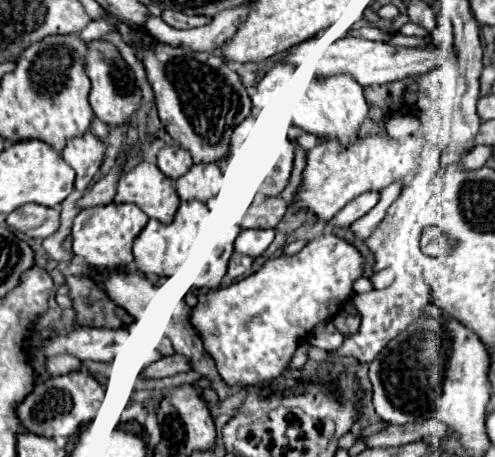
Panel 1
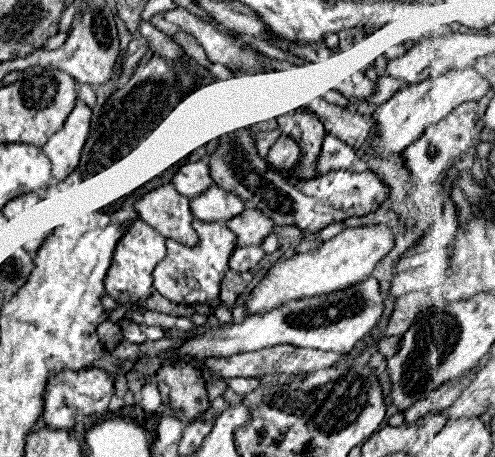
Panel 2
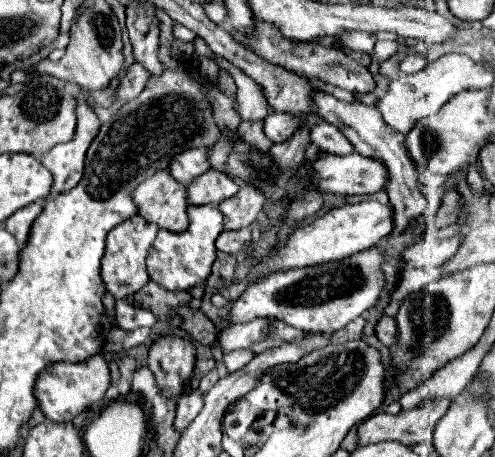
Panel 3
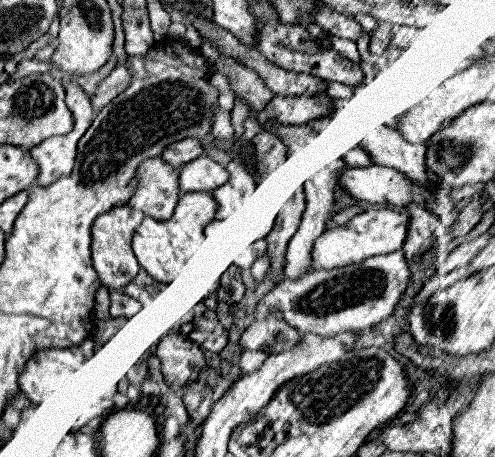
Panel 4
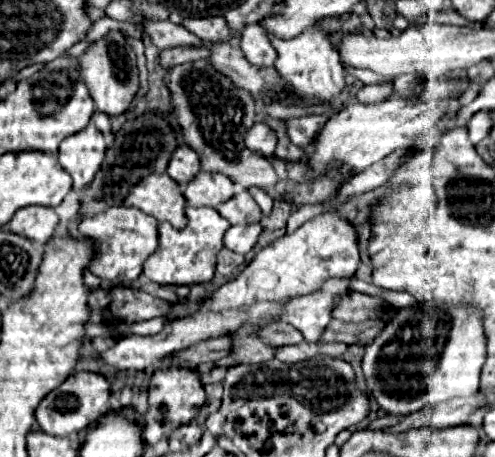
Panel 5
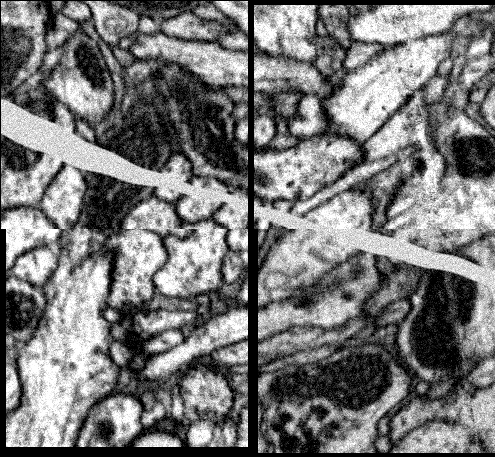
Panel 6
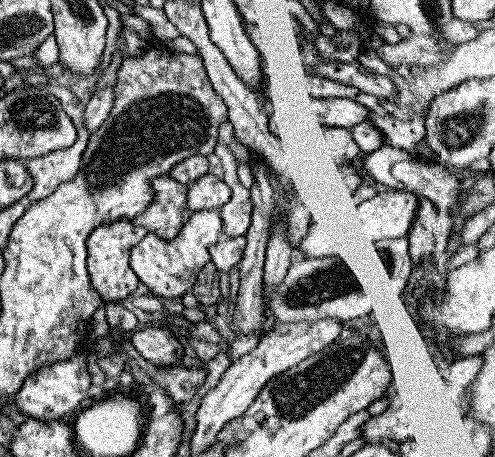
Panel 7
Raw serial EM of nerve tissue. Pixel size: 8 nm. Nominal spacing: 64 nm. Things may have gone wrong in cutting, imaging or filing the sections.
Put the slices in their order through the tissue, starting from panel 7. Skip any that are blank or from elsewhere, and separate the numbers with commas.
7, 4, 3, 2, 6, 5, 1

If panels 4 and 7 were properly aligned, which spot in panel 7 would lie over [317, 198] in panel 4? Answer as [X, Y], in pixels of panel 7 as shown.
[290, 197]

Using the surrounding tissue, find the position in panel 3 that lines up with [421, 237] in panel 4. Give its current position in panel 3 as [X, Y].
[410, 226]

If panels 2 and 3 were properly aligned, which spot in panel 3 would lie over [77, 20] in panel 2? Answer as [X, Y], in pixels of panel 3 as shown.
[83, 30]

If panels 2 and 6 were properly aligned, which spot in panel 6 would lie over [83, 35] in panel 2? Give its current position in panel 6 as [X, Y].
[65, 63]

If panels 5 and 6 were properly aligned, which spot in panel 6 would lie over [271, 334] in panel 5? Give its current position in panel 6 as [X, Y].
[294, 338]

